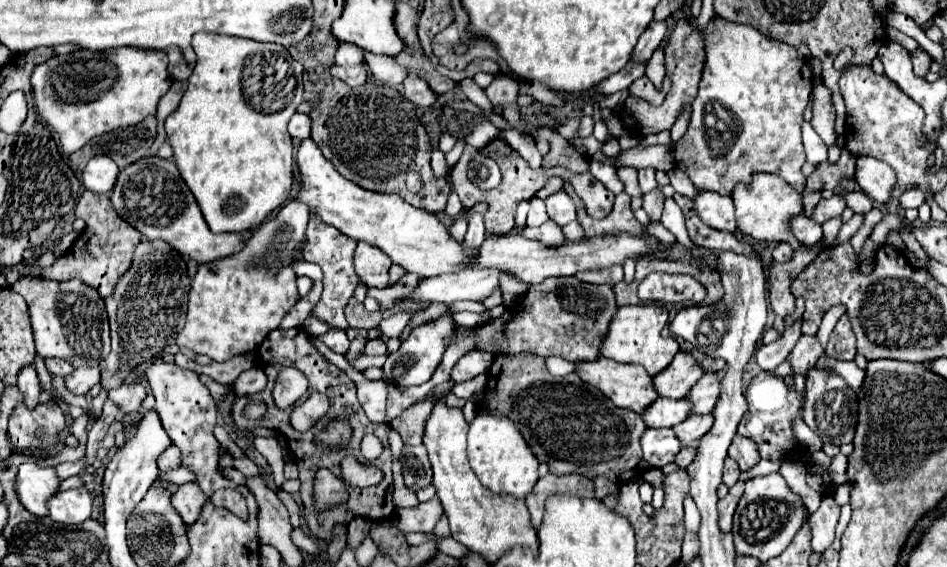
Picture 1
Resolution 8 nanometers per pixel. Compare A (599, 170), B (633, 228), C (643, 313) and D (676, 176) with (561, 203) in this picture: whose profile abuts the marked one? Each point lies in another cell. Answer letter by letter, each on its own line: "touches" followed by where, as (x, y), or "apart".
A: apart
B: touches (573, 202)
C: apart
D: apart

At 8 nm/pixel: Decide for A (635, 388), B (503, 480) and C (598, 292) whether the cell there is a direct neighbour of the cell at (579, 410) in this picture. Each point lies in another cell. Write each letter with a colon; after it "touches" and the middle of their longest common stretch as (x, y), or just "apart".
A: touches (606, 395)
B: touches (517, 432)
C: touches (530, 353)

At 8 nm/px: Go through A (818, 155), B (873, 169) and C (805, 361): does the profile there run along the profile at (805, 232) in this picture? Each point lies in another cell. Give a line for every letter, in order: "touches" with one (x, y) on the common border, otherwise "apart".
A: apart
B: apart
C: apart

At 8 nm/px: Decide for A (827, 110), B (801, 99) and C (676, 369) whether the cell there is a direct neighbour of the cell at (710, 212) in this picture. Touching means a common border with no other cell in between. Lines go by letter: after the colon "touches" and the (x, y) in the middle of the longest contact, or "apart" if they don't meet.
A: apart
B: touches (714, 191)
C: apart

